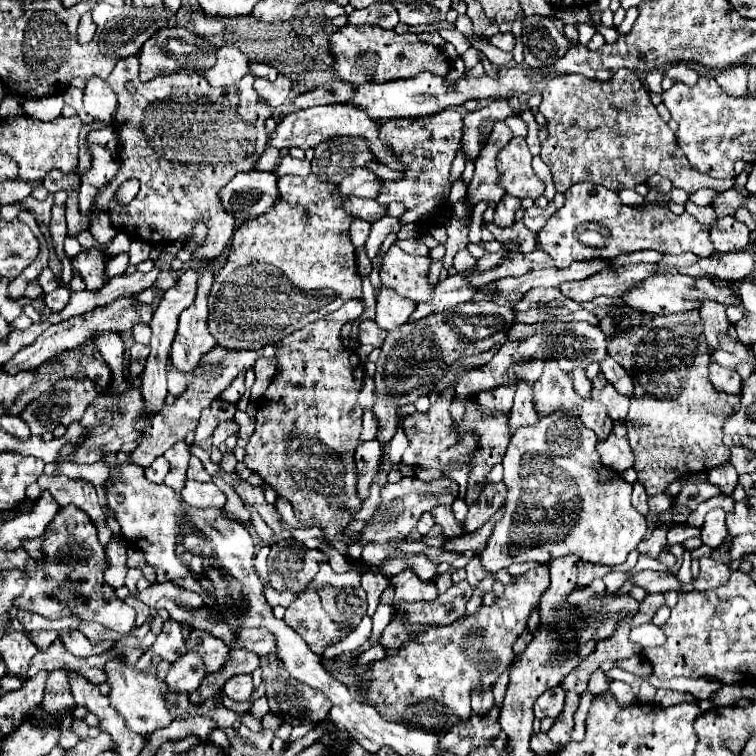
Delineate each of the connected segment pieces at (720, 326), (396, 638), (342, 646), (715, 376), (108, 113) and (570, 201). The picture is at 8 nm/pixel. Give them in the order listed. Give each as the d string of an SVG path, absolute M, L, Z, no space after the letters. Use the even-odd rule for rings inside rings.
M703 302L701 308L701 318L705 320L705 338L709 342L711 348L721 348L719 336L729 332L729 326L733 324L727 314L725 314L725 306L723 304L715 304L715 302Z
M463 580L459 584L453 584L435 602L401 602L401 606L393 606L393 616L395 618L387 624L387 628L379 636L377 644L385 646L385 648L401 648L405 642L417 638L417 634L423 634L427 628L449 626L457 618L465 616L465 606L467 606L471 594L473 594L473 588Z
M369 615L363 616L356 629L343 641L329 646L323 653L325 659L331 659L344 652L354 651L363 645L371 635L372 619Z
M709 364L709 376L717 390L723 390L727 394L739 394L741 390L741 378L733 368L721 368L719 364Z
M91 78L87 82L83 96L83 110L91 114L95 122L111 124L115 120L117 106L119 106L117 96L103 78Z
M575 184L571 190L587 190L581 194L573 194L567 198L565 194L565 204L547 220L547 224L537 232L537 242L539 248L545 250L547 254L551 254L557 262L559 268L567 268L575 262L589 262L593 258L615 258L621 254L631 254L637 250L657 250L657 252L665 252L665 254L681 254L681 252L693 252L697 256L713 256L715 248L713 242L709 238L709 226L699 224L691 214L673 214L667 206L625 206L617 192L605 188L605 186L597 186L597 184ZM585 232L593 232L595 234L595 242L587 240L583 234Z

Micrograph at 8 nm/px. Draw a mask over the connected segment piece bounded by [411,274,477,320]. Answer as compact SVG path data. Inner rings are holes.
M455 274L455 276L449 276L443 282L437 282L433 286L433 300L417 302L411 318L419 320L419 318L425 318L427 314L433 314L433 312L449 312L457 304L469 302L477 288L463 284L463 278L465 278L465 274Z

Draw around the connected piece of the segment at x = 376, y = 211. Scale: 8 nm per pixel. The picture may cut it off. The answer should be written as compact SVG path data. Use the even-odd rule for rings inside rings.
M349 198L345 202L345 212L351 218L361 218L367 222L375 222L385 214L385 206L377 204L375 200L363 200L363 198Z

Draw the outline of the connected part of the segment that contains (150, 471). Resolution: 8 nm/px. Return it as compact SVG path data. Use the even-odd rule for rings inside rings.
M161 456L161 458L155 458L151 466L145 468L145 478L149 478L155 484L163 484L163 478L167 472L169 472L169 462Z

